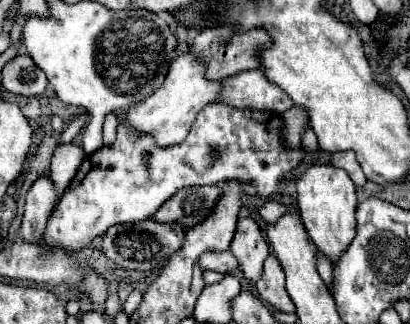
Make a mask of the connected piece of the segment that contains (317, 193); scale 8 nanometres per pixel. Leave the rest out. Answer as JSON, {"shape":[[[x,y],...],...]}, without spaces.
{"shape":[[[330,164],[324,166],[308,166],[302,178],[296,182],[298,184],[298,210],[302,216],[302,222],[308,230],[308,236],[316,244],[316,248],[326,254],[330,262],[338,262],[342,250],[350,246],[356,234],[356,188],[350,176],[334,168]]]}

